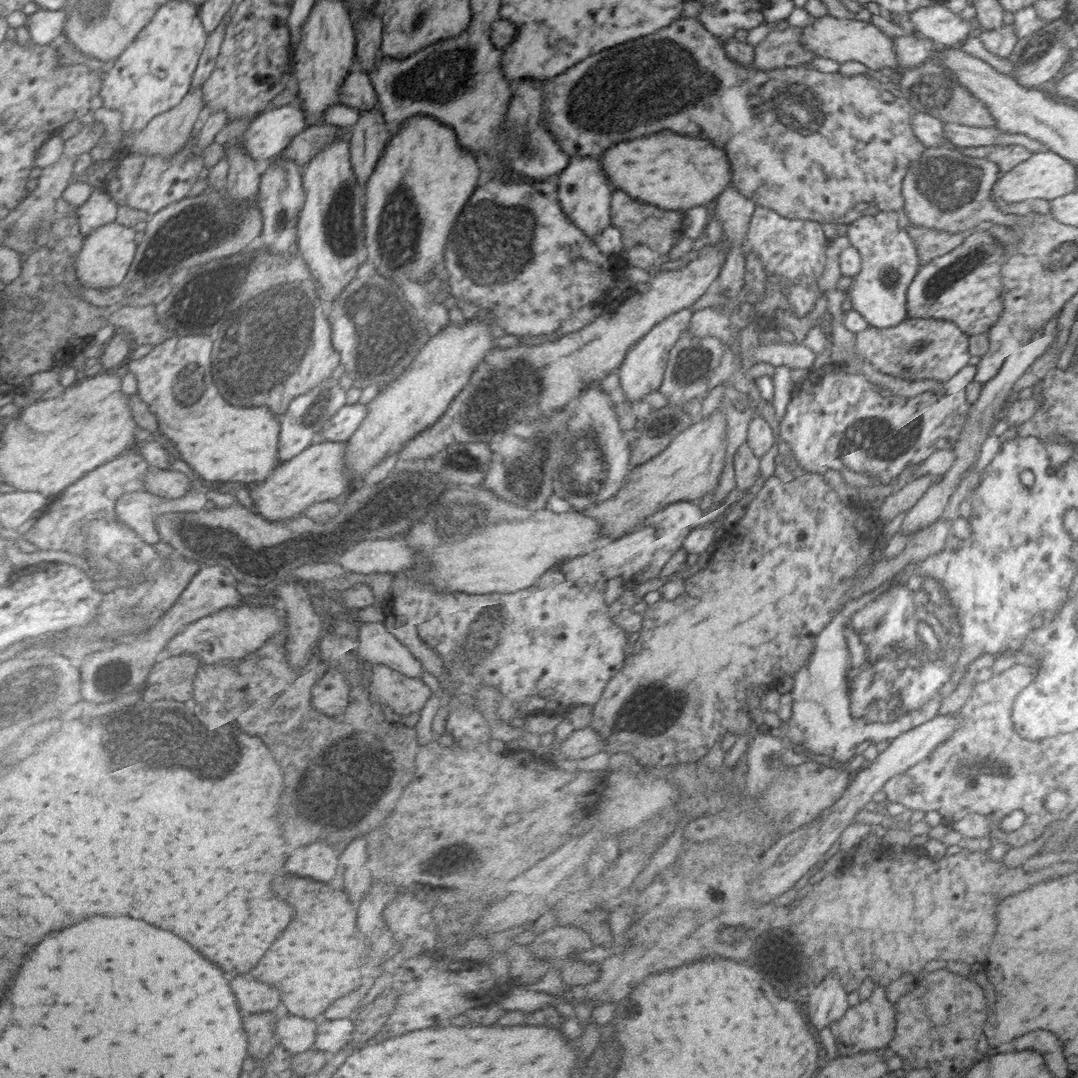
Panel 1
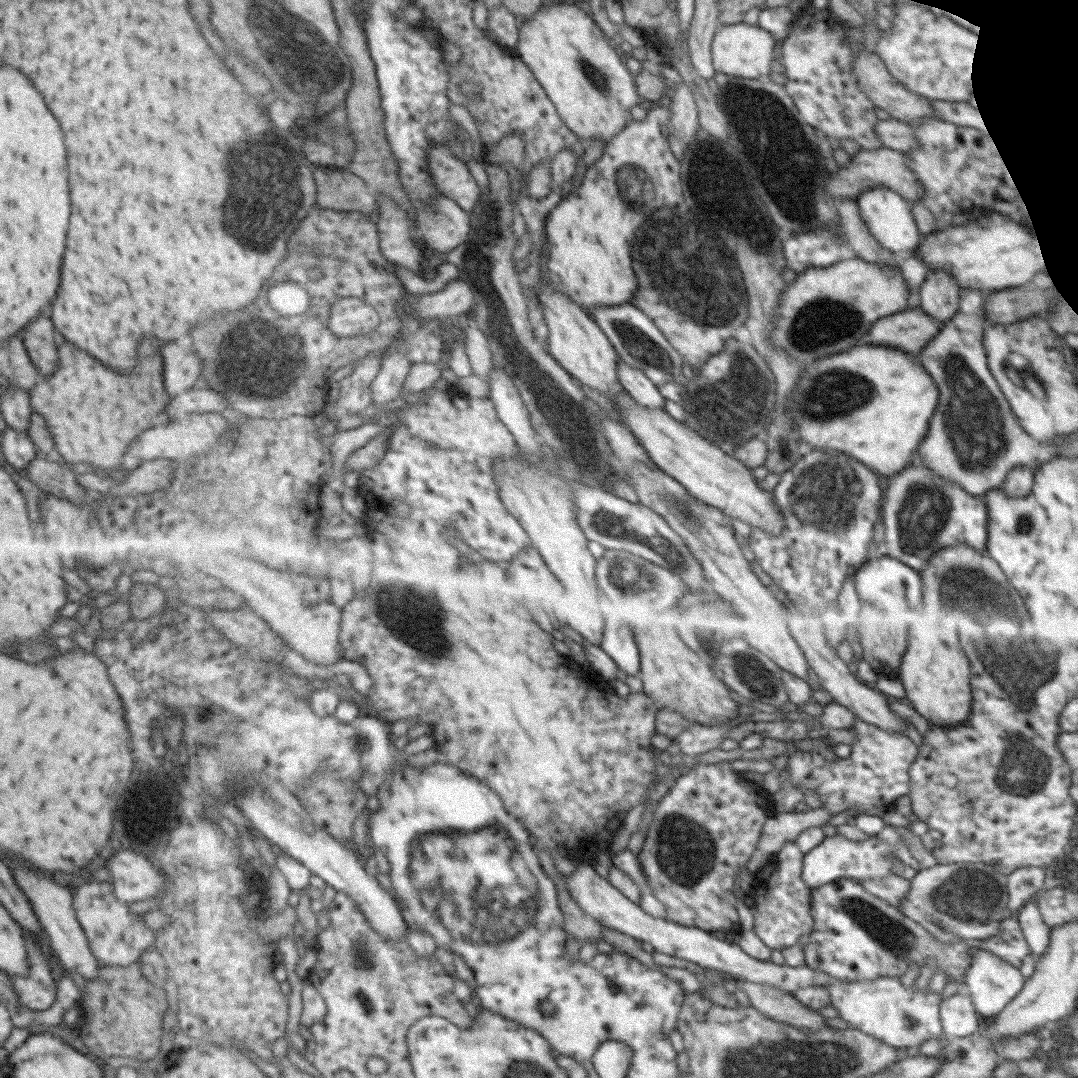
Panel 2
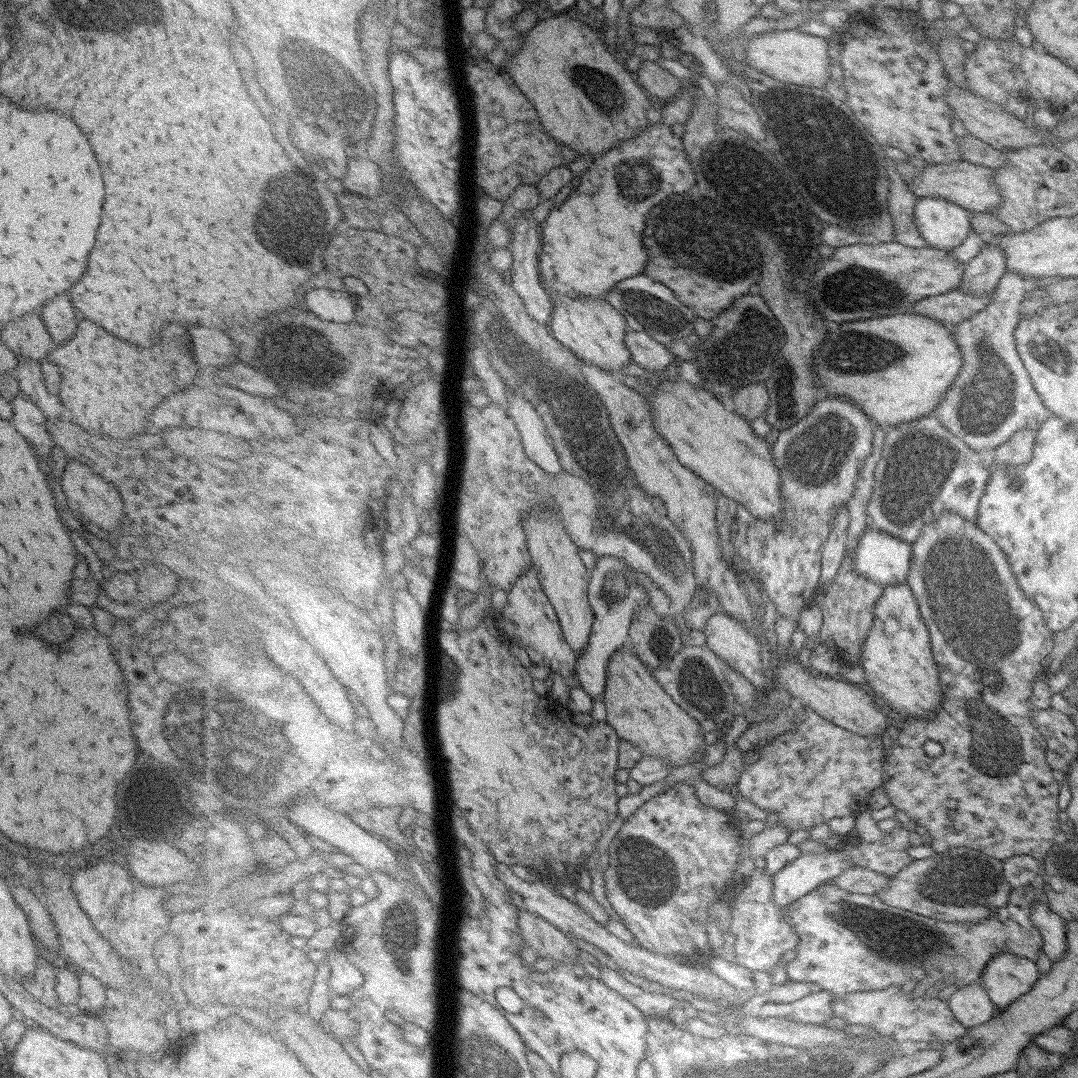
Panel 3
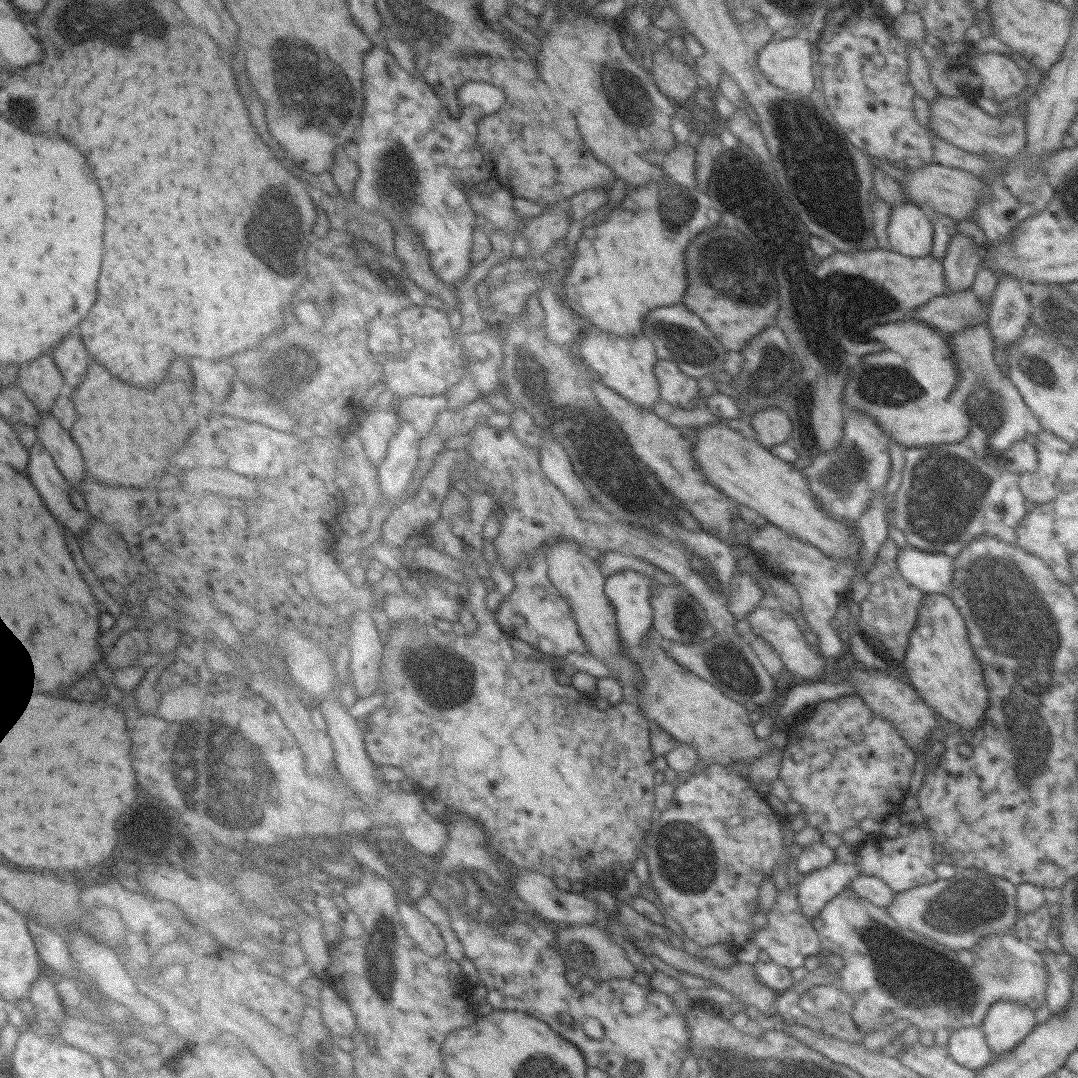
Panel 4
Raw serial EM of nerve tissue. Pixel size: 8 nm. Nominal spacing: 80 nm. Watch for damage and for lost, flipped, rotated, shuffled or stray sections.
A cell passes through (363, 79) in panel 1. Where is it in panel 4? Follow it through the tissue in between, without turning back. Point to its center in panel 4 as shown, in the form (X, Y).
(962, 256)

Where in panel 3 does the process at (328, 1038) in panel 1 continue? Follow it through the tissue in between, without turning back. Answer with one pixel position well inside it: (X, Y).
(27, 417)

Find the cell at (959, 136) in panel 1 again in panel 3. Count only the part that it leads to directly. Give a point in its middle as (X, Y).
(1049, 924)

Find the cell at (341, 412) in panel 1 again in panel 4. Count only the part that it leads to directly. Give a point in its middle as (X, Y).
(678, 389)

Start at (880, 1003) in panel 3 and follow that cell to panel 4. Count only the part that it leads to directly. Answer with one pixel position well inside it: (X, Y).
(932, 1062)

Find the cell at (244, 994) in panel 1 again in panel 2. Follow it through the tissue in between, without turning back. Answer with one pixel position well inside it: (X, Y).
(39, 341)

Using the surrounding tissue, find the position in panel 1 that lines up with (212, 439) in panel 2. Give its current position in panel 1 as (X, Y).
(402, 842)

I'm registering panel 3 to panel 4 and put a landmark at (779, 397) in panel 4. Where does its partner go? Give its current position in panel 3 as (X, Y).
(759, 364)

